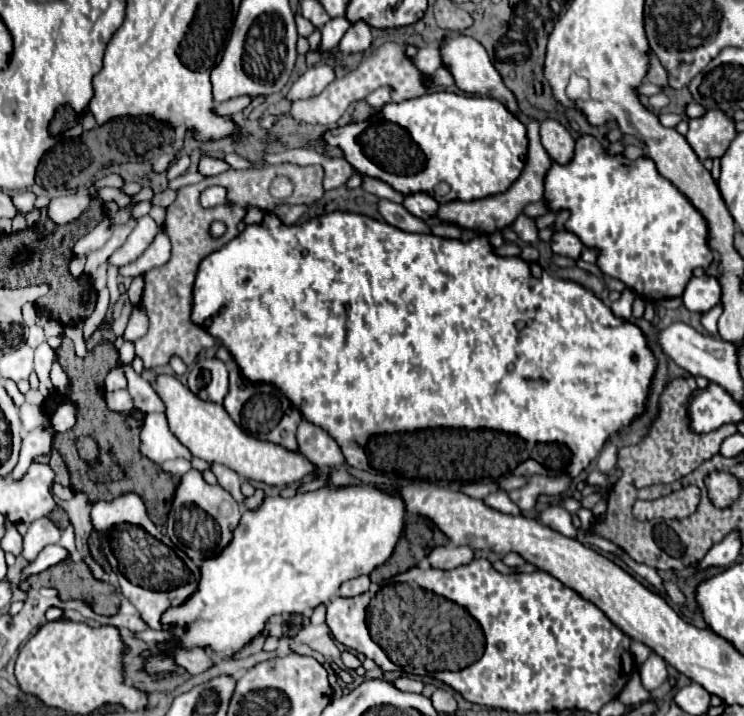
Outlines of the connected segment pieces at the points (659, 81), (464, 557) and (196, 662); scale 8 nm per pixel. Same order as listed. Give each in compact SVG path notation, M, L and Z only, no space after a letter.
M651 52L651 60L649 60L649 70L647 70L647 80L653 82L655 86L667 86L667 72L661 66L661 62L657 60L657 56Z
M439 546L427 556L429 564L439 570L453 570L473 560L473 550L469 546Z
M193 648L193 650L177 650L173 652L179 666L183 666L189 674L201 674L213 666L213 660L207 656L205 650Z

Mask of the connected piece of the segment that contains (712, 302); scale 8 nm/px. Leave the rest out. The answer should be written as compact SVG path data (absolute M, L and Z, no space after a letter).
M707 274L699 276L699 278L691 278L685 286L685 292L683 292L681 300L687 306L687 310L707 312L709 308L719 304L721 286L719 286L717 278L707 276Z

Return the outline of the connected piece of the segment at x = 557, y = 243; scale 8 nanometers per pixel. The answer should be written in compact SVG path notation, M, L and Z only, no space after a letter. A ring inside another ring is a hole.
M559 230L559 232L555 232L551 236L551 250L555 254L561 254L561 256L577 260L579 254L581 254L581 248L583 248L581 240L575 234L567 232L567 230Z

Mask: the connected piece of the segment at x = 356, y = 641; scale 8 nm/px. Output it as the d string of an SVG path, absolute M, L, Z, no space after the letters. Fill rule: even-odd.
M373 586L365 594L355 598L341 598L337 596L327 606L327 626L331 628L333 636L351 650L357 650L371 658L383 671L401 671L401 667L393 664L387 654L375 644L369 636L367 628L367 606L377 596L379 586Z

